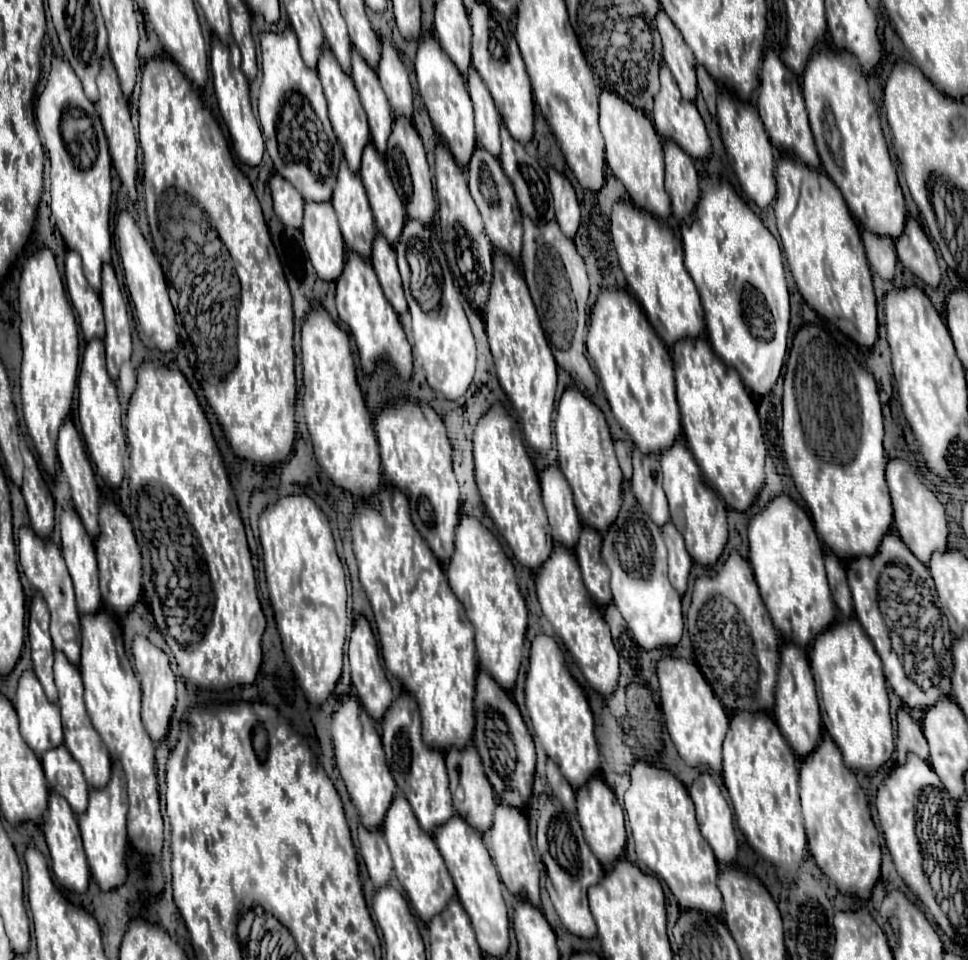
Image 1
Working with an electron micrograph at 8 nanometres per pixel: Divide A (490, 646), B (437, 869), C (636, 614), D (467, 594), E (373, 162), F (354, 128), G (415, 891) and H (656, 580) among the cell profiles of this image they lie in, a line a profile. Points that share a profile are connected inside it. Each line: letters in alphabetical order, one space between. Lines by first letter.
A D
B G
C H
E
F

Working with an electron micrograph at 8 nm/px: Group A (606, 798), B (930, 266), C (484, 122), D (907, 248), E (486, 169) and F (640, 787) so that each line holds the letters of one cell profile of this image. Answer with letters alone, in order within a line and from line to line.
A
B D
C
E
F

